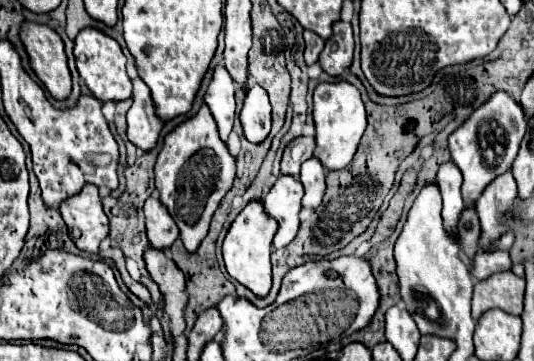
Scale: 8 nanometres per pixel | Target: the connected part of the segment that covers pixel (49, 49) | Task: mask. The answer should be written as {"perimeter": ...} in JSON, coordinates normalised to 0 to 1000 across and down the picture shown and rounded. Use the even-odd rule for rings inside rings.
{"perimeter":[[[47,61],[39,111],[58,161],[58,188],[92,260],[103,277],[122,277],[133,260],[133,199],[125,188],[125,155],[110,94],[92,72]]]}

